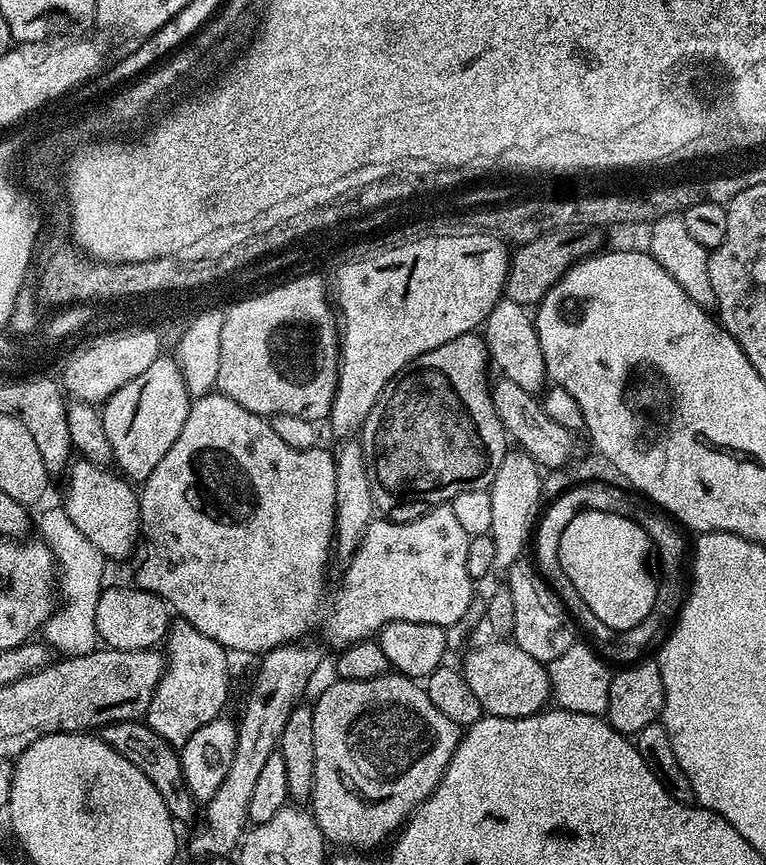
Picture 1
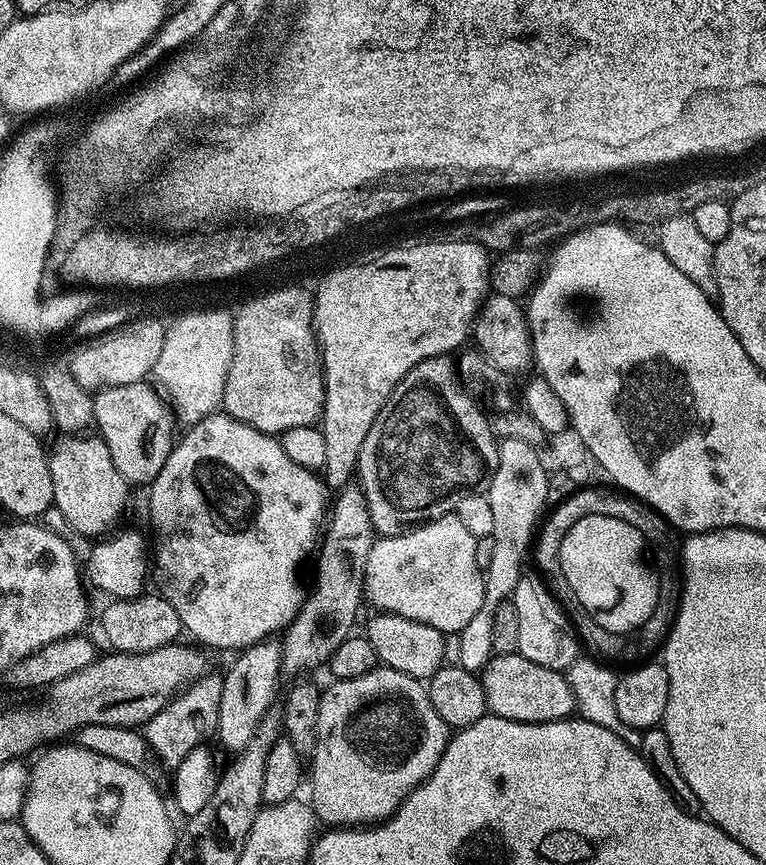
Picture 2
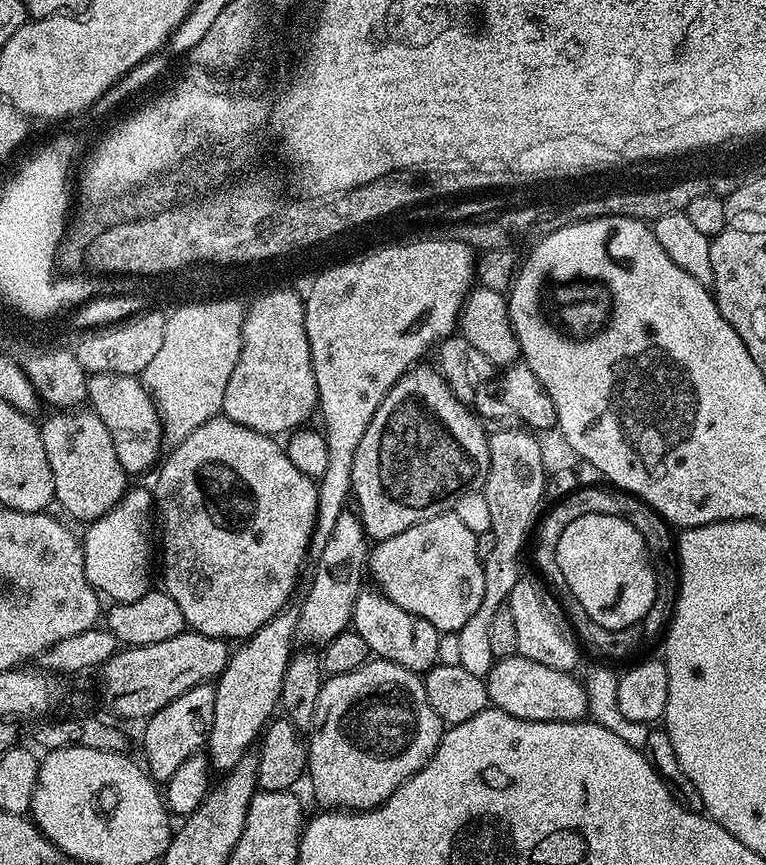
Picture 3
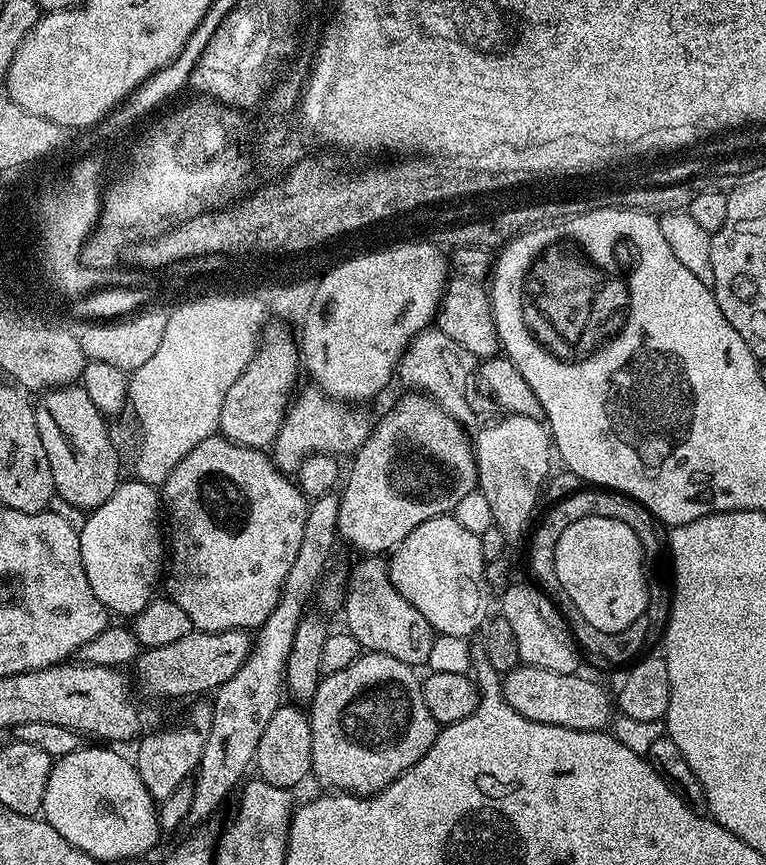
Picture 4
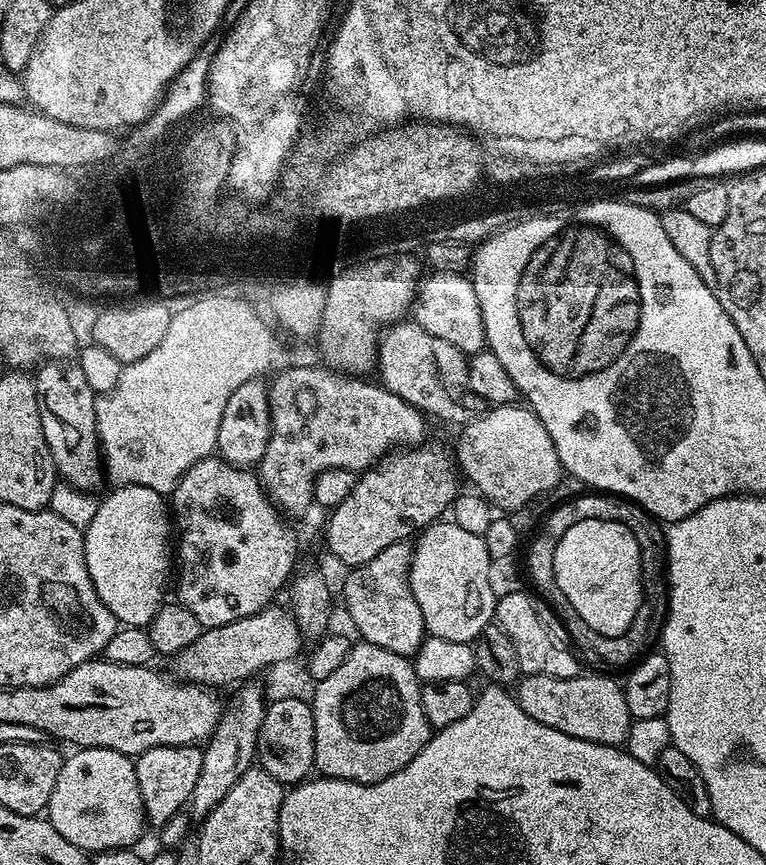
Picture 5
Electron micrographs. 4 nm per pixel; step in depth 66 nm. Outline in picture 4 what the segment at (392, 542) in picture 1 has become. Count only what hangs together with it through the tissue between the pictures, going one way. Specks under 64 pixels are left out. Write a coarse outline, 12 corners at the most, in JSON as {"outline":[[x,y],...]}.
{"outline":[[435,516],[387,561],[433,633],[489,619],[482,542]]}

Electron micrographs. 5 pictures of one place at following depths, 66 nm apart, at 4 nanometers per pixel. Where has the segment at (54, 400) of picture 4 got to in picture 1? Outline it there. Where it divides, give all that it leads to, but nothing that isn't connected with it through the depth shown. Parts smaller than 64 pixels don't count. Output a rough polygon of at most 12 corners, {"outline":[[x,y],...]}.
{"outline":[[77,459],[62,507],[109,561],[141,539],[137,489]]}

